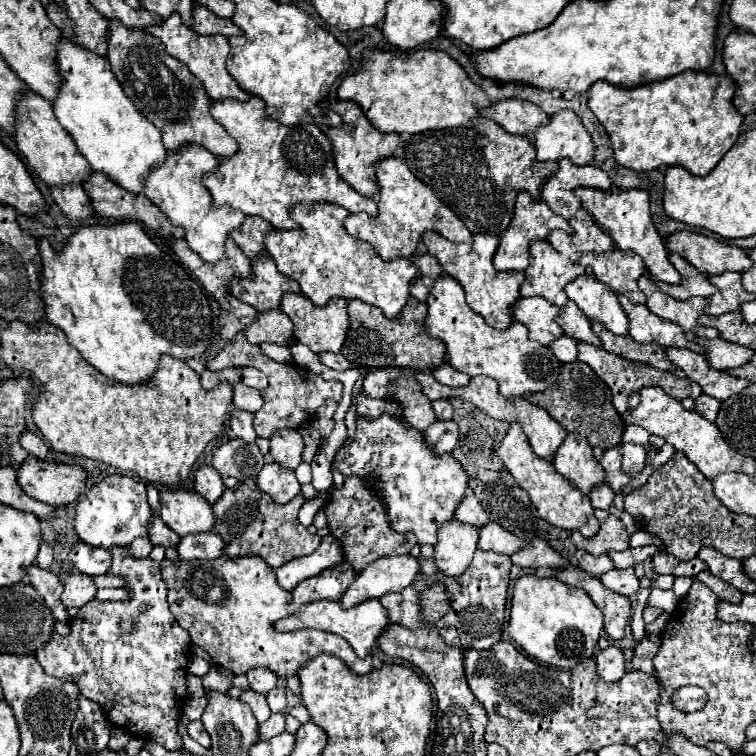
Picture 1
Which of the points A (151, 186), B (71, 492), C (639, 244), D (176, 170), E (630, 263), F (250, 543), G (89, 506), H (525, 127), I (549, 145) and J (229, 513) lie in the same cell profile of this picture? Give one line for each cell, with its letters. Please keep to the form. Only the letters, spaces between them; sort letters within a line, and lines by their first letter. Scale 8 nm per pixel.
A D
B
C
E
F J
G
H
I

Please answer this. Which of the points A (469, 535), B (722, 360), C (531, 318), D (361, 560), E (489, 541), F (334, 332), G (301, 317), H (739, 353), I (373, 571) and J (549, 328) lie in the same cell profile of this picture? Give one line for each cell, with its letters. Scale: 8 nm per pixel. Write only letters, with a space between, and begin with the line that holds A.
A
B H
C J
D
E
F G
I

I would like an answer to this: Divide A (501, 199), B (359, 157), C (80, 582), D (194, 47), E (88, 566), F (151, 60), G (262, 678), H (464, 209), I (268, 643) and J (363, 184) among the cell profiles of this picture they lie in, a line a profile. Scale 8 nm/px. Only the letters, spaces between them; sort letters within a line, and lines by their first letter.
A H
B J
C
D
E
F
G
I

